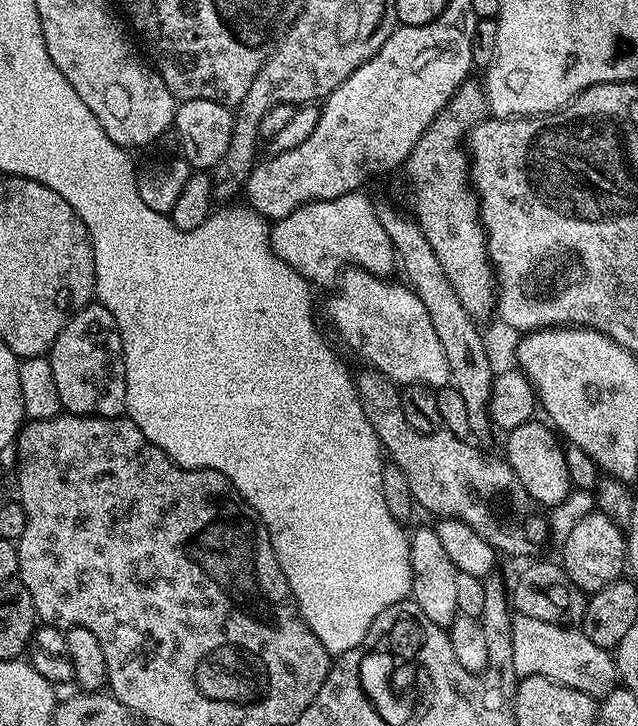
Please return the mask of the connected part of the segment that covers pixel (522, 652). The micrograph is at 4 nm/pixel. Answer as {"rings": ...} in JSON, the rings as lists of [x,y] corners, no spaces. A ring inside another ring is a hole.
{"rings":[[[516,614],[512,618],[512,641],[517,677],[550,678],[552,684],[582,690],[582,694],[593,698],[603,698],[617,687],[615,655],[609,649],[590,642],[590,638],[586,638],[586,634],[579,627],[563,628],[561,624],[538,622],[538,618],[526,618]]]}

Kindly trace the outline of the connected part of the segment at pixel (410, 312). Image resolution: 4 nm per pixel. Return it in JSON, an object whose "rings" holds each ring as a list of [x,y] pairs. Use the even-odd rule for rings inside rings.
{"rings":[[[351,266],[340,273],[334,288],[336,293],[328,300],[328,316],[332,319],[341,342],[364,363],[361,365],[382,373],[397,386],[429,384],[435,389],[445,387],[450,381],[450,366],[446,363],[442,342],[438,342],[438,334],[430,323],[430,314],[426,314],[426,306],[422,306],[418,294],[411,287],[403,283],[391,284],[392,282],[391,279]]]}

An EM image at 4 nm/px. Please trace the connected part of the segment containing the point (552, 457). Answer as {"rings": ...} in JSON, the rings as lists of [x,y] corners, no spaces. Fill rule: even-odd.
{"rings":[[[533,418],[507,433],[506,440],[508,440],[507,462],[514,470],[520,485],[526,490],[528,500],[537,505],[545,504],[545,509],[548,510],[557,508],[574,491],[574,485],[568,479],[564,448],[556,445],[557,433],[543,419]]]}

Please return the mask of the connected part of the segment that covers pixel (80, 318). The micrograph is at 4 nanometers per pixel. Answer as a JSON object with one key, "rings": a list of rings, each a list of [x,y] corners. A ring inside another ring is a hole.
{"rings":[[[99,302],[87,304],[82,310],[78,310],[70,318],[70,322],[66,322],[66,326],[62,326],[62,330],[58,334],[58,338],[54,338],[52,343],[52,351],[47,353],[50,366],[54,370],[54,382],[58,385],[58,398],[60,399],[60,407],[65,413],[74,416],[123,416],[126,412],[126,366],[124,365],[124,351],[122,350],[122,338],[120,337],[120,327],[118,322],[114,322],[114,314],[110,314],[110,310],[106,310],[106,306]]]}

